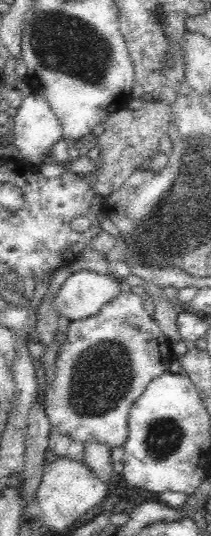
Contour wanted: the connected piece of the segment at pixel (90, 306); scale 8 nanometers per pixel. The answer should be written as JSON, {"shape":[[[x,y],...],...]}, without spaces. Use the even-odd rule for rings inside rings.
{"shape":[[[87,269],[72,273],[54,294],[57,313],[70,322],[94,316],[121,292],[120,283],[119,278],[109,273],[101,275]]]}

